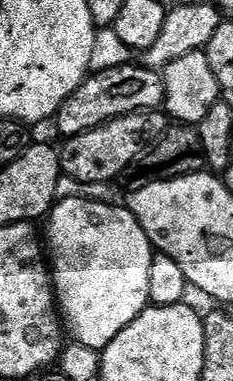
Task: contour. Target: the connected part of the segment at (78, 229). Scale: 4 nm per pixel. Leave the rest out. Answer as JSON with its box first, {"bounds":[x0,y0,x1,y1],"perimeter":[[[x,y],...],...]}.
{"bounds":[46,199,154,352],"perimeter":[[[63,199],[46,216],[46,251],[50,256],[58,310],[70,331],[72,326],[75,342],[103,352],[110,341],[114,341],[114,337],[118,337],[118,333],[122,333],[122,329],[126,329],[126,325],[130,325],[130,321],[149,306],[150,265],[154,248],[127,206],[111,207],[108,203],[95,203],[92,199]]]}

